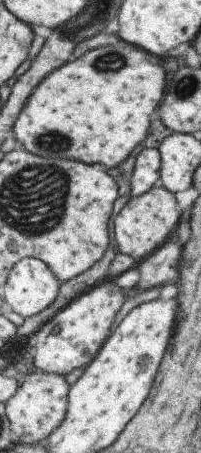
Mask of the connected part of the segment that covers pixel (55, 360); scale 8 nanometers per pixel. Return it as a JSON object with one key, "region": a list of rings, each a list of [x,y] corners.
{"region":[[[110,277],[106,279],[106,283],[96,285],[72,299],[62,311],[58,311],[32,335],[30,343],[34,347],[34,369],[48,375],[66,377],[74,369],[86,367],[96,357],[96,353],[100,353],[100,347],[108,339],[114,317],[124,305],[124,301],[124,293],[120,293],[118,285],[114,285]]]}

